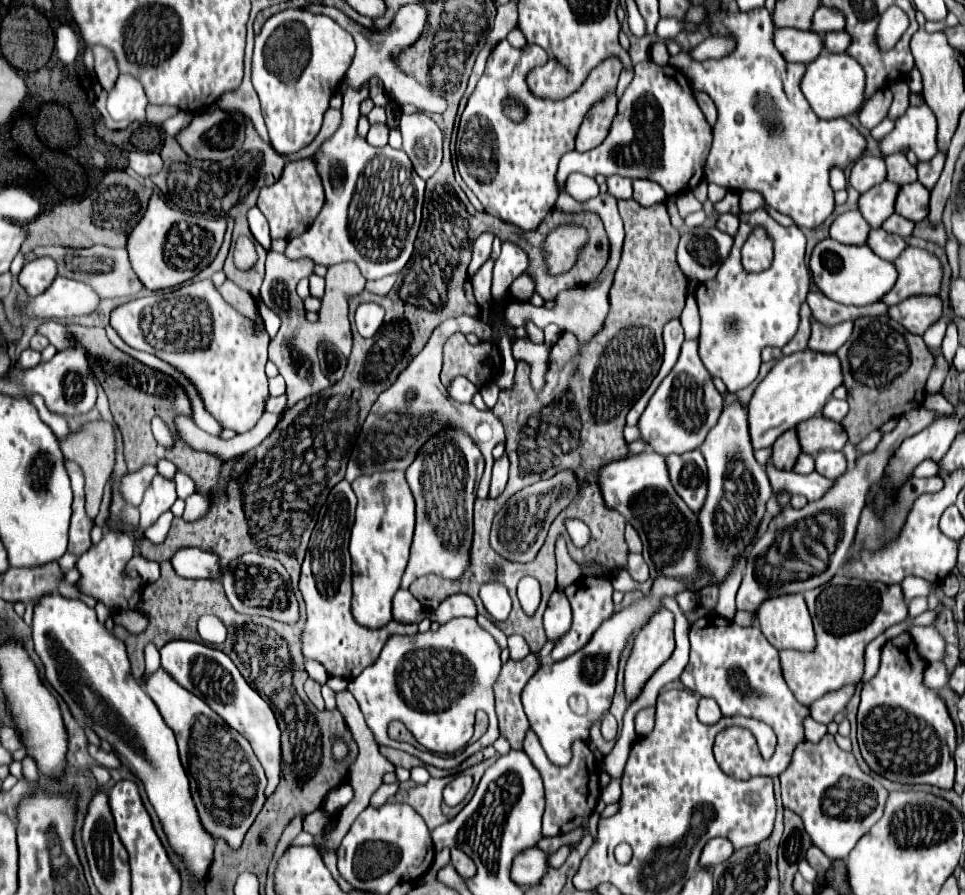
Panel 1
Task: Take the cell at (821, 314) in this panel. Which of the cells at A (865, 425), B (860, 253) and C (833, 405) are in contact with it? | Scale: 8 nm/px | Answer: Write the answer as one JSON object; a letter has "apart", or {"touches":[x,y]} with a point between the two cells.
{"A":{"touches":[870,315]},"B":{"touches":[846,304]},"C":"apart"}

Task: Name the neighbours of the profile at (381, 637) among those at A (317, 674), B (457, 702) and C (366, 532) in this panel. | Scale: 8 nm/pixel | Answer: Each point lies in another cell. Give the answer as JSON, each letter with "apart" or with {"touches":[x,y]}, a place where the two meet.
{"A":{"touches":[320,663]},"B":{"touches":[380,651]},"C":{"touches":[352,569]}}

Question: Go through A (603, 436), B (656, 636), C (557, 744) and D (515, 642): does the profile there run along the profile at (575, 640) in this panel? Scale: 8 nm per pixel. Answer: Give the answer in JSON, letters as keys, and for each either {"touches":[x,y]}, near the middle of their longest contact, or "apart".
{"A":{"touches":[600,576]},"B":"apart","C":{"touches":[588,640]},"D":"apart"}

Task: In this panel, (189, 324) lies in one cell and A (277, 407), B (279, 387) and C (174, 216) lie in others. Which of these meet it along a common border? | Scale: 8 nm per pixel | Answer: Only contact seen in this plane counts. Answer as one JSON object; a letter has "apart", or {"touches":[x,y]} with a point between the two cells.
{"A":{"touches":[266,402]},"B":{"touches":[268,388]},"C":{"touches":[165,290]}}

